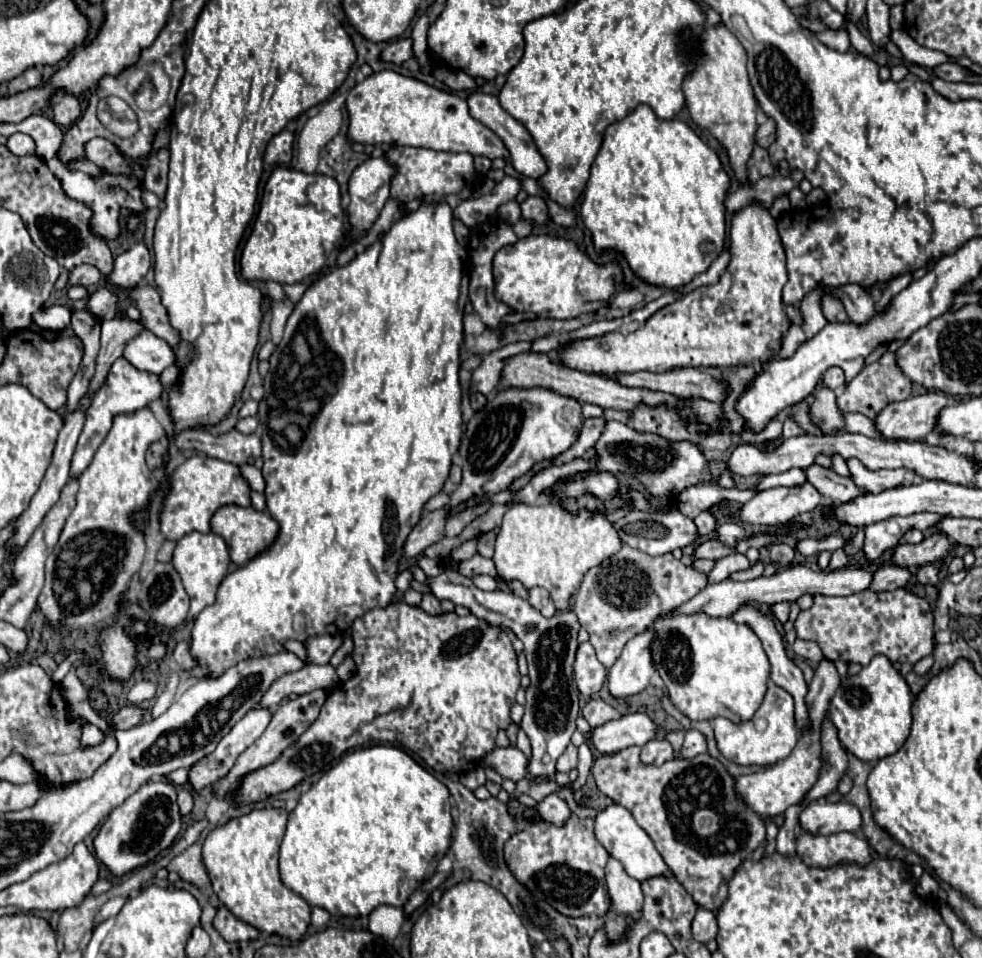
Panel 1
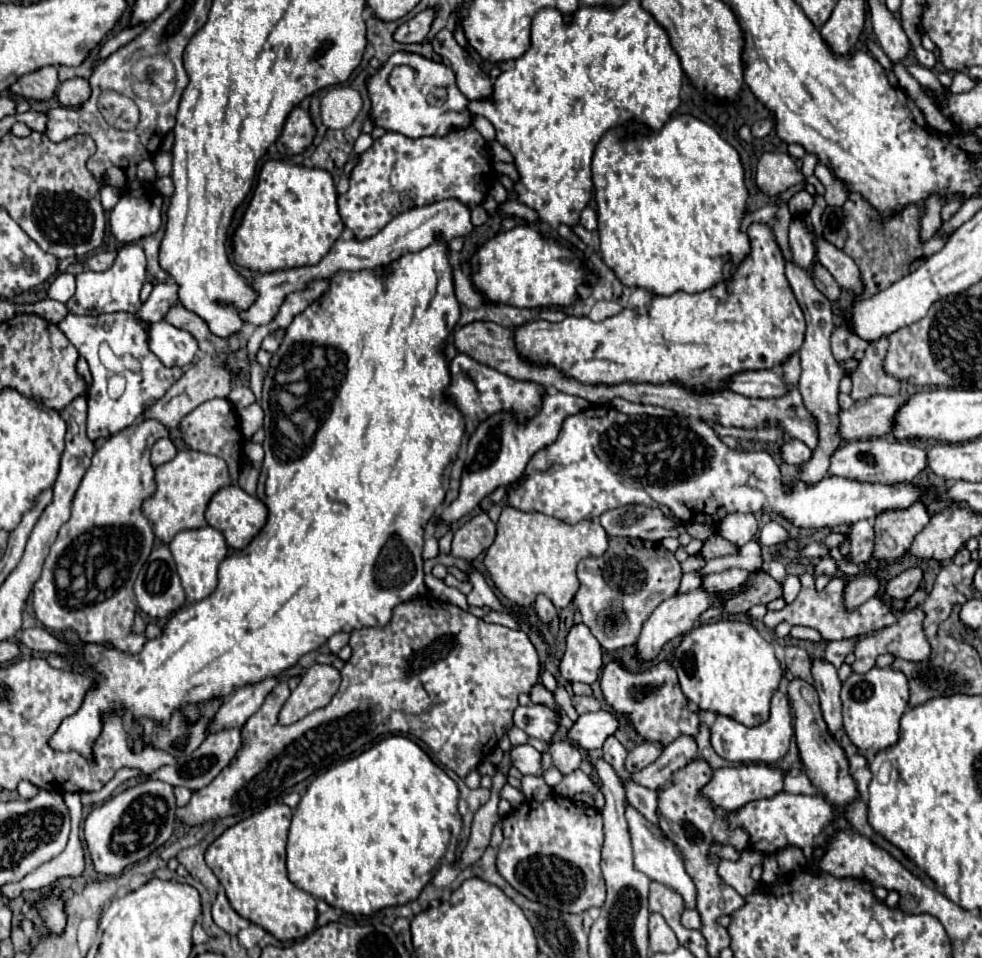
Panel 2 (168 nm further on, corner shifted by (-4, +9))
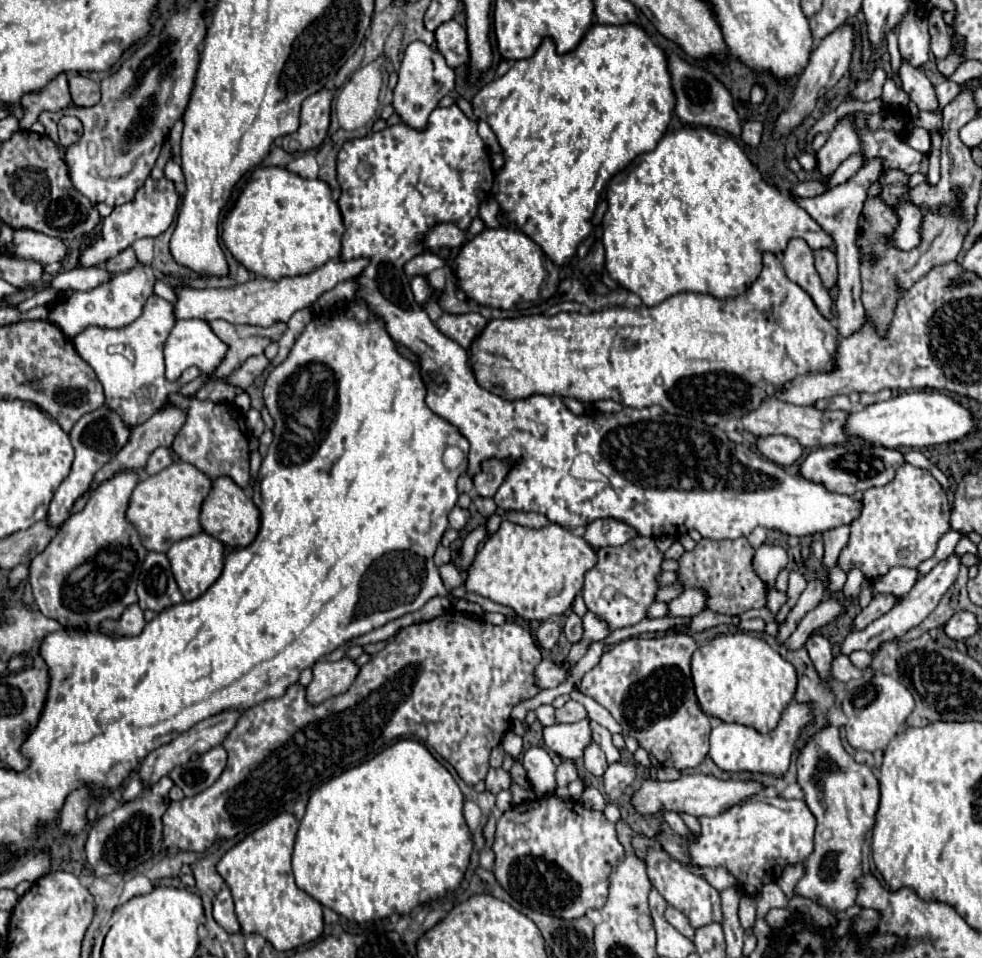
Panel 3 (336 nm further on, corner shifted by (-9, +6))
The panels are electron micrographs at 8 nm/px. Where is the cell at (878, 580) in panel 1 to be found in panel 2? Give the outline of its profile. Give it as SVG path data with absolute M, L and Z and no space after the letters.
M876 574L850 578L848 588L846 588L846 606L850 606L850 610L858 608L862 602L876 596L878 588L880 588L880 580Z

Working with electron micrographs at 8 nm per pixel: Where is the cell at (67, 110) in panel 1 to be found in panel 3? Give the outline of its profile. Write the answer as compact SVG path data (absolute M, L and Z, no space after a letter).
M79 73L69 75L69 89L71 89L73 103L79 107L91 107L99 103L99 97L101 97L99 83L95 83L85 75L79 75Z

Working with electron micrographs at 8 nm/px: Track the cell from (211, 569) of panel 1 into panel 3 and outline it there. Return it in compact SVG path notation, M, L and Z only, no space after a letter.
M197 533L193 537L181 539L167 551L167 559L171 563L173 577L185 597L185 601L193 601L195 597L201 597L223 571L223 543L207 533Z

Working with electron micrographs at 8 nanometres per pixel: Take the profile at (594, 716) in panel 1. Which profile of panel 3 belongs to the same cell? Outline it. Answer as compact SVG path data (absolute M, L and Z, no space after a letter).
M567 701L561 709L555 709L555 723L575 723L587 717L587 711L577 701Z

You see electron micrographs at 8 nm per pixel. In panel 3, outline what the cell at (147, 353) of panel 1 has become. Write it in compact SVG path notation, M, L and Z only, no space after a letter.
M187 319L187 321L177 321L175 329L171 331L167 345L165 345L165 365L167 365L167 379L175 381L179 379L179 375L191 367L191 365L199 365L199 369L203 373L213 373L221 361L225 359L227 353L227 343L223 343L211 329L211 325L207 321L201 319Z

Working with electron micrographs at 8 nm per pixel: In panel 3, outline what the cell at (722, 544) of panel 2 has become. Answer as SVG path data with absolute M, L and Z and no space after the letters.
M747 537L739 539L701 539L693 551L685 551L677 563L677 583L681 583L683 589L697 587L705 593L705 607L723 613L729 617L735 617L737 613L749 611L749 609L761 609L767 601L767 585L755 575L751 563L749 563L749 551L755 551Z

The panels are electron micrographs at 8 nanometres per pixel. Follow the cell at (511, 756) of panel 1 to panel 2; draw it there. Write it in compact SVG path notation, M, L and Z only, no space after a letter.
M530 744L514 746L514 748L512 748L512 766L516 766L522 774L540 776L540 774L542 774L540 752L538 752L536 748L532 748Z

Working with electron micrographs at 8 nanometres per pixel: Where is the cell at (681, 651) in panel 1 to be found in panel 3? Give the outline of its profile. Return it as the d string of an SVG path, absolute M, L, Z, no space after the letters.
M751 633L719 635L711 643L699 647L691 661L695 693L701 709L725 723L753 727L769 733L777 727L781 713L791 703L797 689L795 667L775 653L763 639Z

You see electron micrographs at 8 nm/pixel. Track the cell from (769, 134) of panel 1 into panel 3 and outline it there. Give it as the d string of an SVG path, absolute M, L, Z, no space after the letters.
M747 121L747 123L743 125L743 129L741 129L741 139L743 139L747 145L755 147L755 145L759 145L759 141L761 141L761 133L763 133L763 125L761 125L759 121Z

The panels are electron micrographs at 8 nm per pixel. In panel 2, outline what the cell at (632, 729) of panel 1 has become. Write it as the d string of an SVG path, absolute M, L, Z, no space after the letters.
M598 710L590 714L582 714L580 720L570 730L570 740L586 750L602 748L608 736L614 736L620 730L620 720L614 712Z

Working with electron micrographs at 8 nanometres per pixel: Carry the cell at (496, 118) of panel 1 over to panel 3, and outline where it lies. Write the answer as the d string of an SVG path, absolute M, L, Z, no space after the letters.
M455 19L445 21L435 29L435 41L437 51L445 57L447 65L455 69L467 63L467 33Z

